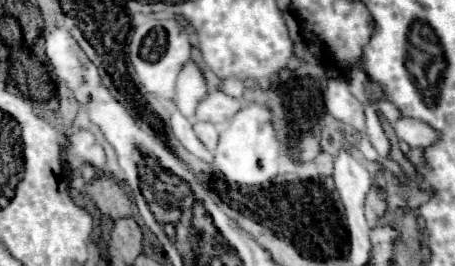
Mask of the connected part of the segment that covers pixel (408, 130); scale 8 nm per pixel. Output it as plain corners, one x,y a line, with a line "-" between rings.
399,117
391,123
397,137
405,141
409,147
429,147
437,141
437,131
425,125
423,121
411,119
411,117

